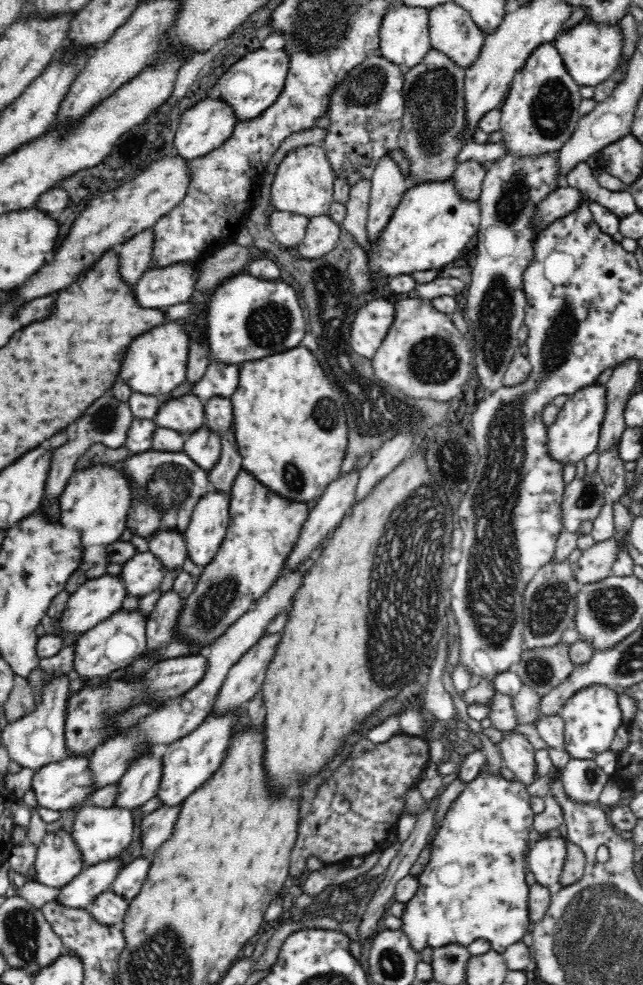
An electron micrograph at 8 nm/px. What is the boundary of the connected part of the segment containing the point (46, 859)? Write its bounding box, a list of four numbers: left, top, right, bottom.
[32,828,85,888]

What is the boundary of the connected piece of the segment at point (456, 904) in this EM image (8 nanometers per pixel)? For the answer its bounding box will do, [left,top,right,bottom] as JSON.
[401,762,535,953]

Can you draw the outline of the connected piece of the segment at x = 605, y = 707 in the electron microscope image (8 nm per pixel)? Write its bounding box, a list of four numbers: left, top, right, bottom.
[558,684,623,760]

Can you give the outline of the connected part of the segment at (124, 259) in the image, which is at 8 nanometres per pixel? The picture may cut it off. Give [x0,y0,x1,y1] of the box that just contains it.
[113,227,154,284]

